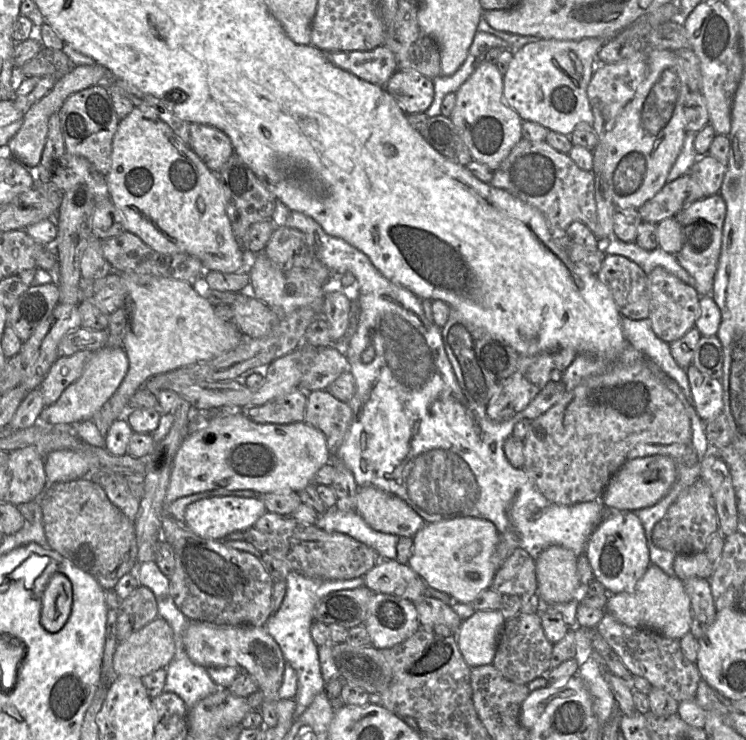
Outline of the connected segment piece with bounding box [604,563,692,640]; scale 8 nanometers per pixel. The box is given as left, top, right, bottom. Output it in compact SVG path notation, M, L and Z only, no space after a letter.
M651 563L645 574L638 580L632 590L609 594L604 610L627 626L650 629L671 639L680 640L685 634L690 632L691 628L691 603L685 591L683 581L676 576L668 576L661 568Z

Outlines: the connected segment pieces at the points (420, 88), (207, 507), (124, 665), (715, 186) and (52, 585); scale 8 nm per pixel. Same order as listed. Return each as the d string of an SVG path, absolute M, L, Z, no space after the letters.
M397 70L385 85L407 114L426 112L434 99L434 83L417 71Z
M215 496L197 500L187 505L184 515L185 525L202 538L221 541L235 531L246 531L267 511L258 497Z
M157 616L143 628L118 643L113 656L113 670L116 677L133 676L142 678L160 668L166 668L175 654L173 629L169 623Z
M708 154L700 156L687 174L690 174L702 187L705 196L720 191L727 167Z
M62 573L50 578L41 604L40 621L49 632L57 632L66 624L72 610L72 584Z

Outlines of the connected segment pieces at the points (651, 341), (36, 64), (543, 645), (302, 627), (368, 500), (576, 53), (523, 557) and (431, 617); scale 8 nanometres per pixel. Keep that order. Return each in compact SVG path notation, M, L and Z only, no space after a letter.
M622 316L621 325L627 345L644 354L681 388L685 398L692 403L689 380L685 369L680 367L670 353L669 343L660 339L652 329L649 318L633 320Z
M43 47L31 60L20 67L24 78L52 76L57 79L68 74L75 67L63 50Z
M519 612L506 619L492 665L508 680L517 684L528 684L545 675L549 670L553 644L546 638L538 613Z
M290 571L286 577L286 594L280 608L271 614L263 626L279 645L284 659L296 671L298 676L297 693L294 697L296 708L292 723L312 703L317 694L324 691L325 681L322 677L318 646L313 641L310 633L311 625L315 621L314 608L319 600L331 592L364 586L364 578L356 577L341 581L311 580L303 575Z
M374 486L358 487L356 512L373 529L398 537L414 537L426 524L401 498Z
M585 38L580 41L539 40L513 51L513 58L503 76L503 99L515 110L523 121L531 121L548 130L570 136L581 123L592 126L593 114L587 97L587 87L592 78L597 62L597 53L606 40Z
M518 546L497 569L489 588L502 595L537 593L535 559Z
M431 596L419 597L413 604L417 611L420 627L445 625L453 635L457 636L463 620L448 604Z

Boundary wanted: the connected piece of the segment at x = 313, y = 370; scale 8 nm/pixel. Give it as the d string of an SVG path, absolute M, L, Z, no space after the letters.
M335 347L318 348L317 351L299 384L302 391L326 390L341 374L348 372L346 356Z

